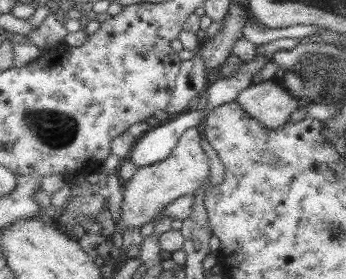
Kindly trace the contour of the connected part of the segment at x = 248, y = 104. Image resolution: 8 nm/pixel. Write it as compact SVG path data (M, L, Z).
M275 78L250 84L236 94L235 102L266 129L282 127L290 114L302 106L300 100L291 97Z

